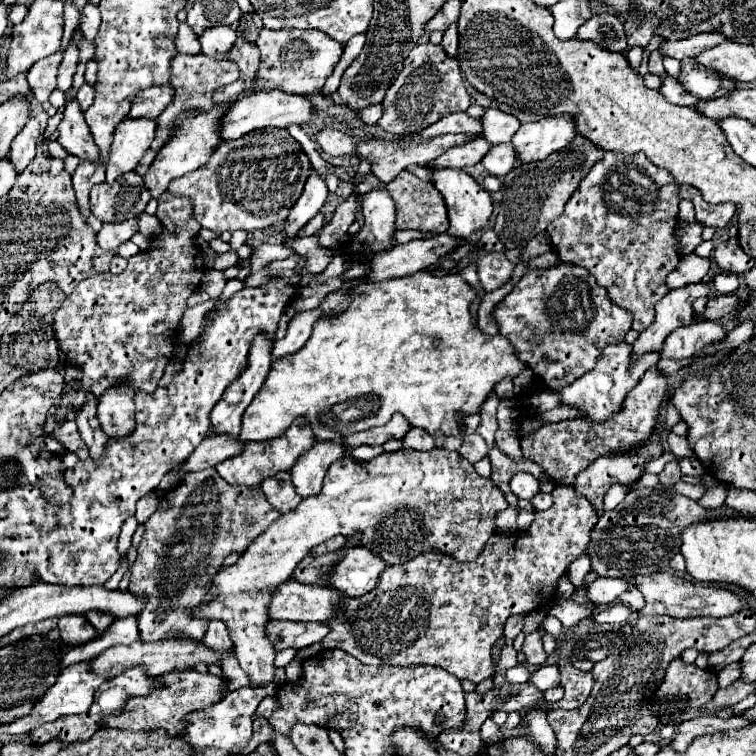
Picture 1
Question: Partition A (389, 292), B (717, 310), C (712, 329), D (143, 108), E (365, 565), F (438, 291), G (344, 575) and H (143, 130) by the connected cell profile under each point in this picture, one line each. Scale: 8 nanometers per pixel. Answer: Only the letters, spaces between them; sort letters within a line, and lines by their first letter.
A F
B
C
D
E G
H

